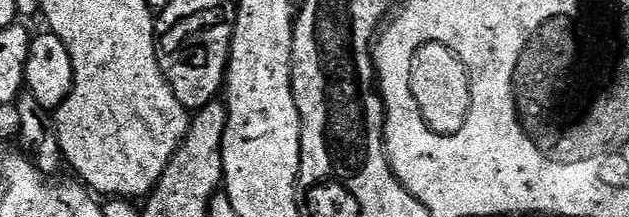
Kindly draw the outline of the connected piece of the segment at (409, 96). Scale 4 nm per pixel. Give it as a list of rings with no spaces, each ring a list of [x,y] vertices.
[[[432,41],[414,51],[410,63],[402,69],[402,93],[407,103],[416,106],[424,129],[432,136],[458,135],[468,124],[470,107],[474,103],[468,69],[459,54],[440,41]]]

